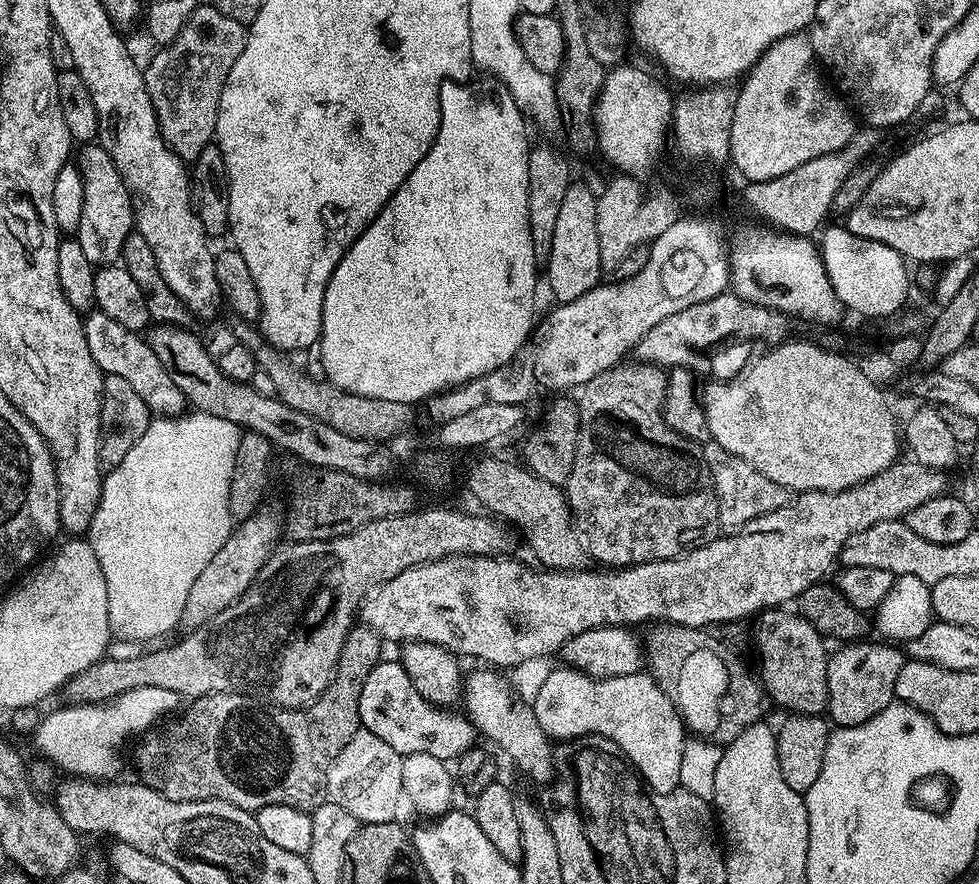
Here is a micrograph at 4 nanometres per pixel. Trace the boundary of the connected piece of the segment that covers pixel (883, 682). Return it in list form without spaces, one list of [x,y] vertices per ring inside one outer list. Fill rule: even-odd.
[[[848,642],[828,658],[828,707],[827,715],[833,725],[848,728],[874,718],[883,708],[893,703],[898,682],[898,670],[902,670],[906,656],[892,642]]]

